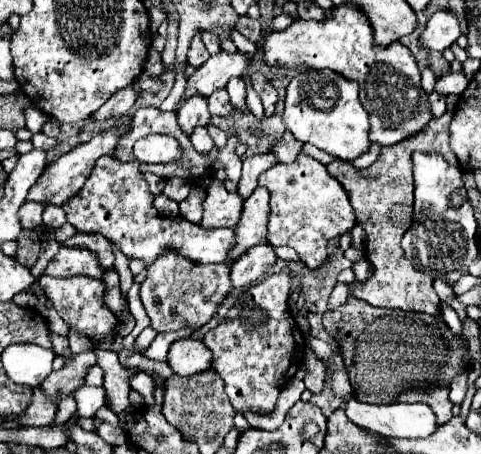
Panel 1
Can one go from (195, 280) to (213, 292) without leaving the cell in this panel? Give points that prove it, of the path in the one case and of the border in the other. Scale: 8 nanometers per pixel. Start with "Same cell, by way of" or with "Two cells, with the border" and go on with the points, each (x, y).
Same cell, by way of (211, 286)

